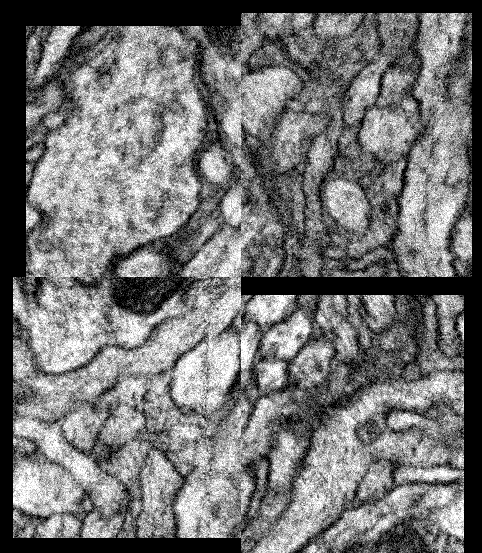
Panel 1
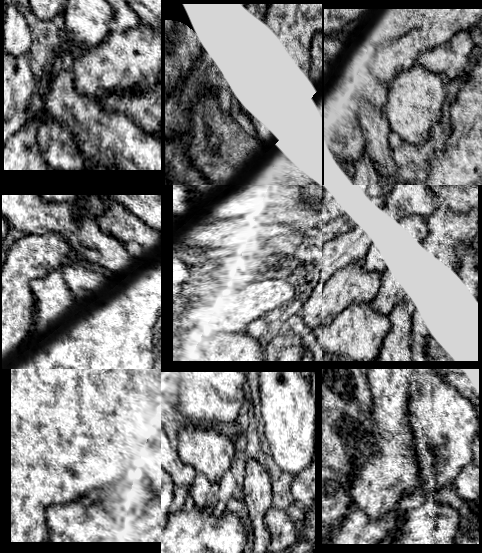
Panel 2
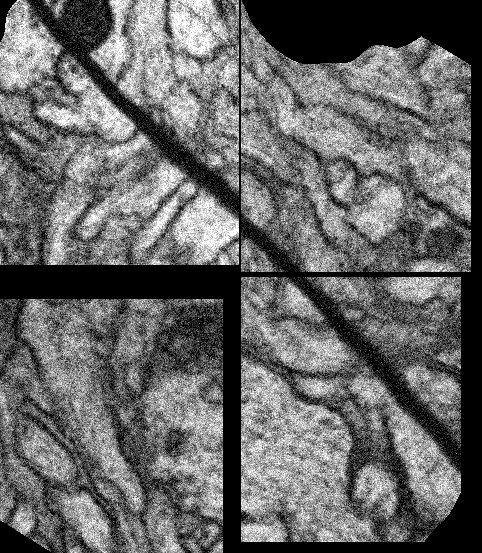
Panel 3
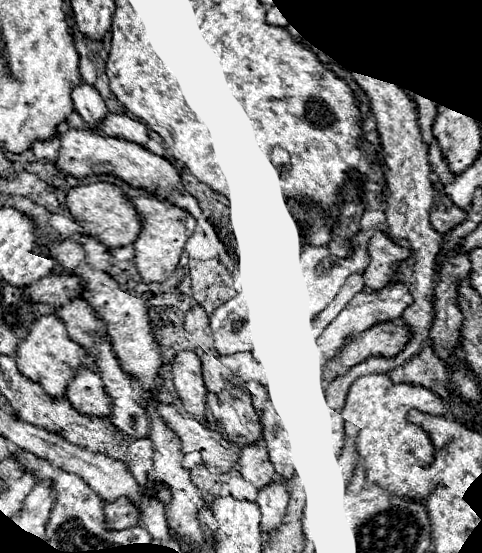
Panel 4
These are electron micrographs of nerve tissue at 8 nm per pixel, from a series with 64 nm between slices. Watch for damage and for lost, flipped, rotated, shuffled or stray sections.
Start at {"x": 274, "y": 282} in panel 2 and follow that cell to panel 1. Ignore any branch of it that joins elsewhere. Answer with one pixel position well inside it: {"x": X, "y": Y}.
{"x": 261, "y": 98}

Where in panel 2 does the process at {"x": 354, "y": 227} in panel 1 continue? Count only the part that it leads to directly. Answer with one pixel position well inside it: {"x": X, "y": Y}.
{"x": 289, "y": 410}

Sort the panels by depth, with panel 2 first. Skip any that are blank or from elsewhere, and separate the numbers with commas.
2, 4, 3, 1

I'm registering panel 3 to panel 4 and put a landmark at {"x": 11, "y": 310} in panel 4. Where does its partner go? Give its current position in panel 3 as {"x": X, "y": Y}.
{"x": 411, "y": 236}

